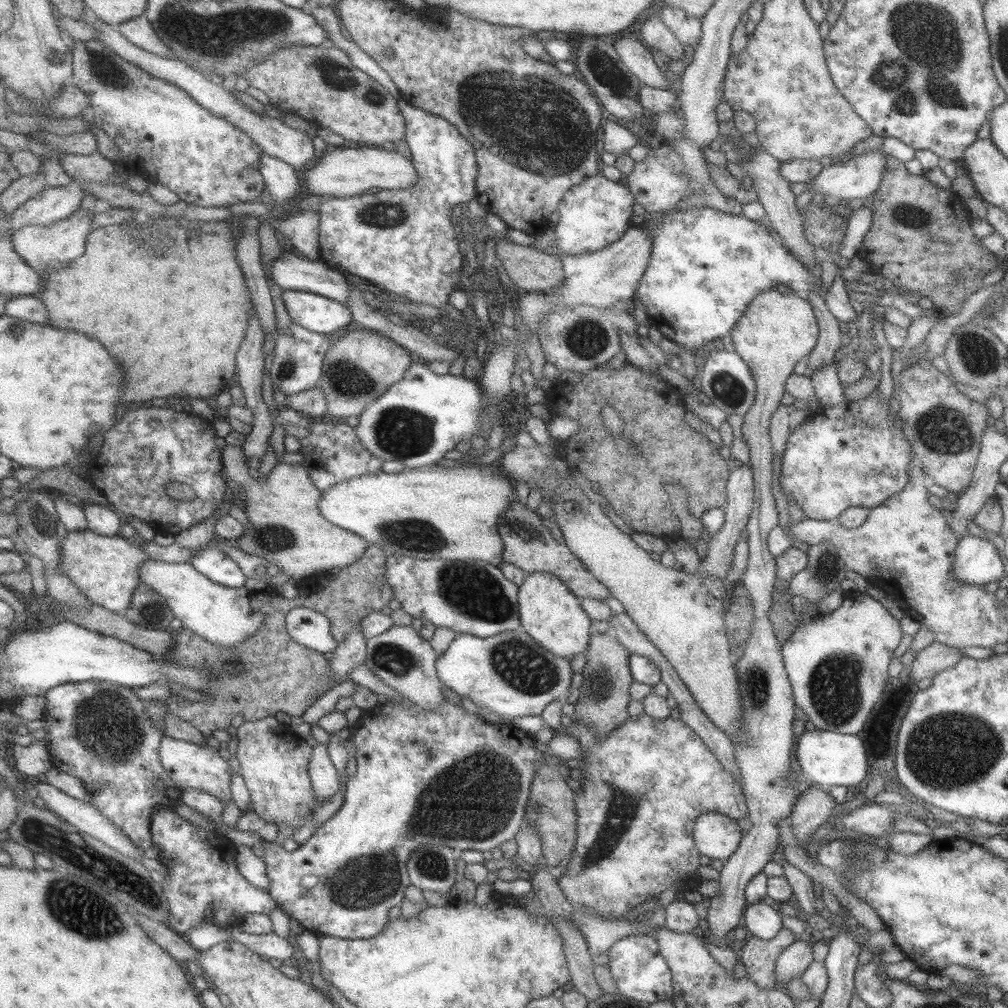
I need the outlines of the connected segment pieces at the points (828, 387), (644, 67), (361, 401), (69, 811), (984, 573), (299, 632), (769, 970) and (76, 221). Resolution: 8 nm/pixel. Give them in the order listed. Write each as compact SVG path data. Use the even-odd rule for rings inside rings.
M834 362L807 374L821 407L846 402Z
M621 37L613 42L613 47L621 62L636 76L641 84L663 90L670 90L670 82L653 62L653 57L644 47L633 38Z
M372 330L340 333L325 355L319 382L328 398L328 414L339 418L358 417L370 402L402 380L413 362L409 352L407 347Z
M34 781L34 787L39 791L41 798L44 800L45 808L50 809L66 822L77 826L77 828L80 828L83 832L102 840L111 848L114 848L127 856L133 857L134 859L142 857L144 850L140 850L131 838L125 834L125 831L122 828L119 828L119 826L109 820L107 816L104 816L89 800L84 801L73 796L69 796L69 794L63 792L60 788L57 788L49 783Z
M966 534L959 538L952 552L950 570L955 580L986 587L989 582L998 582L1003 577L1001 557L991 537Z
M297 607L286 616L286 627L295 642L321 653L331 653L339 646L331 632L328 616L309 607Z
M782 927L777 934L769 940L761 940L756 936L747 934L742 942L741 958L739 968L746 972L746 975L761 990L768 990L777 986L774 978L774 967L779 953L797 940L790 930Z
M80 210L73 217L65 219L53 226L29 225L13 235L13 245L19 255L25 259L25 263L47 279L51 273L67 268L71 261L85 255L87 240L93 231L95 213Z

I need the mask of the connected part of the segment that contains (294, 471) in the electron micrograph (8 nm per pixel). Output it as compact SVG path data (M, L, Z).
M279 461L275 470L267 476L267 480L257 478L254 471L241 472L237 470L235 474L237 484L239 482L240 490L245 490L242 494L247 502L247 509L245 509L246 516L248 517L248 527L244 533L237 539L238 547L249 554L262 556L270 562L274 562L283 573L293 578L295 582L299 582L307 576L319 574L324 570L331 570L331 568L345 568L357 562L371 545L368 540L361 538L357 534L353 534L330 520L327 520L320 509L320 498L324 493L315 486L313 479L309 477L309 470L302 464L291 465Z

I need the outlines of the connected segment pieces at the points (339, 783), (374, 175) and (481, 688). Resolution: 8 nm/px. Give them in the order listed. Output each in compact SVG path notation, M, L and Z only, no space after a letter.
M323 744L314 746L313 757L310 760L310 777L318 804L329 802L337 792L344 790L346 783L340 770L331 762L327 746Z
M357 145L344 148L328 148L318 163L304 172L309 193L336 198L353 197L371 190L403 190L418 179L418 172L413 160L407 160L403 154L391 147L369 147Z
M521 629L489 638L460 633L438 658L436 667L444 687L459 697L467 697L477 708L495 711L509 725L522 717L541 716L553 700L562 701L568 697L575 674L570 660L543 648Z

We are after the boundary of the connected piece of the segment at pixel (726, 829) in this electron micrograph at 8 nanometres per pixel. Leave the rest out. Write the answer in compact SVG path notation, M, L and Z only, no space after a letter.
M707 812L695 819L692 839L701 855L724 861L737 848L743 834L735 820Z

